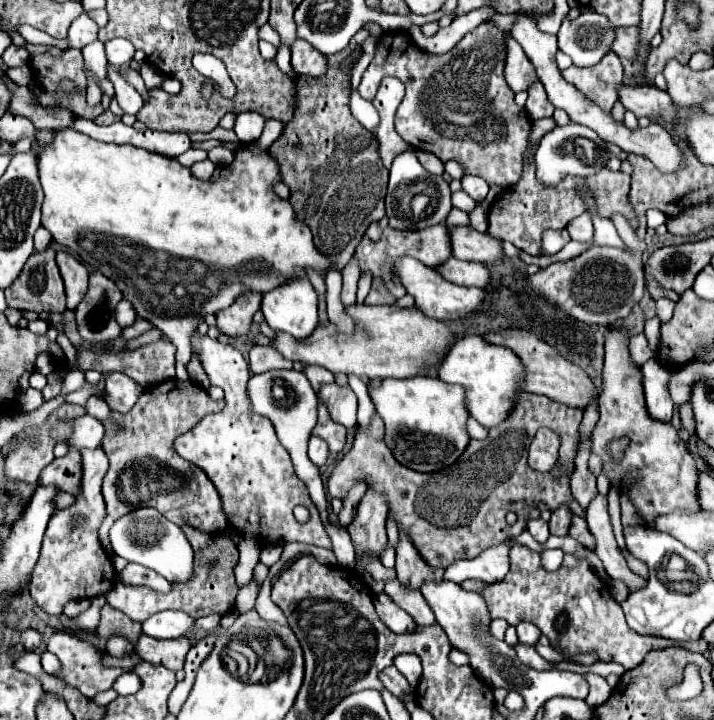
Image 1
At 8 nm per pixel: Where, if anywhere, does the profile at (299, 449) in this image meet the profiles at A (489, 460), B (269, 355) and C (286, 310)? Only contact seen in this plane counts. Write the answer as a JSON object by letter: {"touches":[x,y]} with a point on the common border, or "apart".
{"A":{"touches":[325,488]},"B":{"touches":[271,370]},"C":"apart"}

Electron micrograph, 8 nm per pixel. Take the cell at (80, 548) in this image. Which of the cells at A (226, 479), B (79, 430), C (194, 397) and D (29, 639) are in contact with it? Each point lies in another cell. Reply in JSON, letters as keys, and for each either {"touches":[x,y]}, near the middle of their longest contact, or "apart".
{"A":"apart","B":{"touches":[91,449]},"C":{"touches":[105,504]},"D":"apart"}

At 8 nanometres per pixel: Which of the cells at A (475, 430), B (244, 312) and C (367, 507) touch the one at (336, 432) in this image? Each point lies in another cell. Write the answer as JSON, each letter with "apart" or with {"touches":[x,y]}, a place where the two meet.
{"A":"apart","B":"apart","C":"apart"}

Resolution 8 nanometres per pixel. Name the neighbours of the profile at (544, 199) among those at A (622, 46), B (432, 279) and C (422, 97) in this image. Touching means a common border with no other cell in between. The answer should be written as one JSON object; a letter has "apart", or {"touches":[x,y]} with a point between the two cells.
{"A":"apart","B":"apart","C":{"touches":[521,174]}}

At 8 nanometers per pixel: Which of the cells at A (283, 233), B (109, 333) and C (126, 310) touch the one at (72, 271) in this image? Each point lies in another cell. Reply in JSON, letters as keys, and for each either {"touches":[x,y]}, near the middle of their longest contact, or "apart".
{"A":{"touches":[77,257]},"B":{"touches":[85,292]},"C":"apart"}

